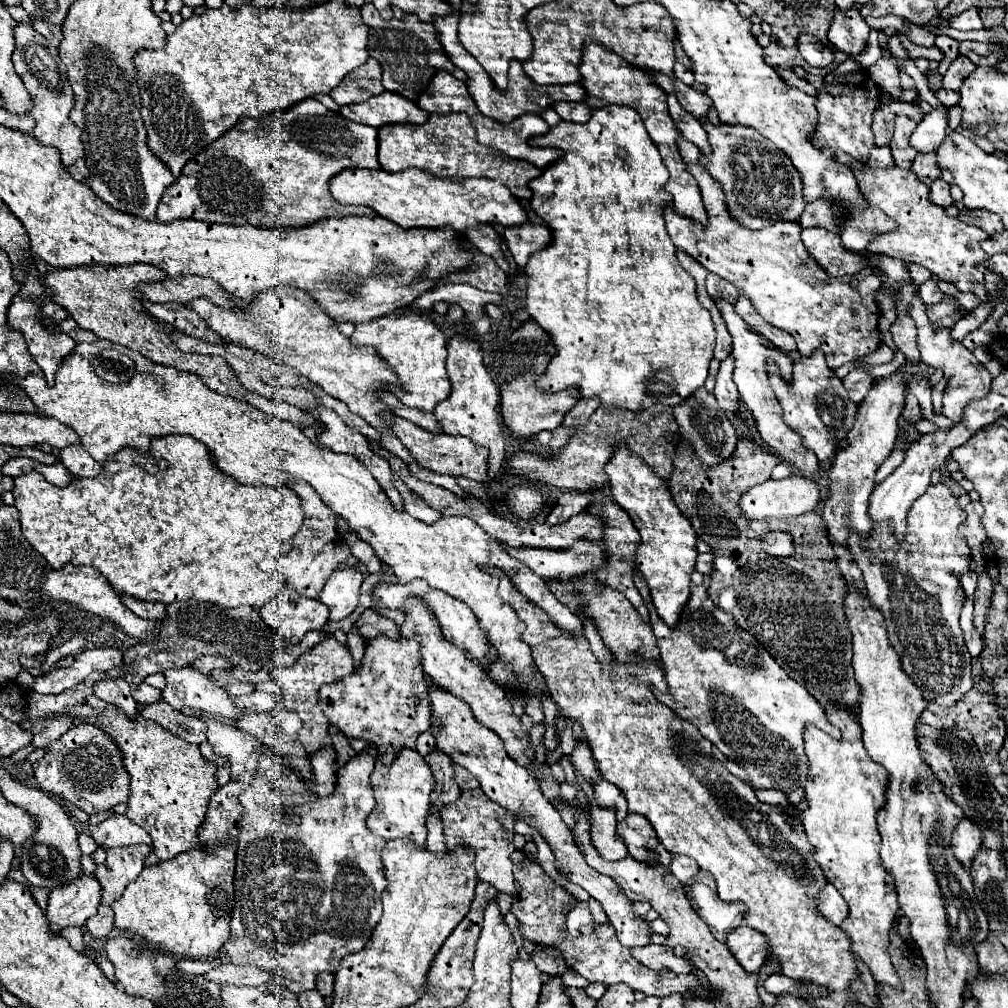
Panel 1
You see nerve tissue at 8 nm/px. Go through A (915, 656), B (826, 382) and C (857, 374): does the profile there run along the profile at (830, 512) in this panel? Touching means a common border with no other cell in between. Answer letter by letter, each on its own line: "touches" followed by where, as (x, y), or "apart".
A: touches (860, 534)
B: touches (854, 420)
C: touches (866, 394)

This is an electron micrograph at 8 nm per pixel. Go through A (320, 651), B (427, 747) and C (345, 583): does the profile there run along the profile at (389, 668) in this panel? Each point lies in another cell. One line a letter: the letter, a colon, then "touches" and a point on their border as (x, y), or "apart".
A: touches (334, 682)
B: touches (419, 735)
C: apart

